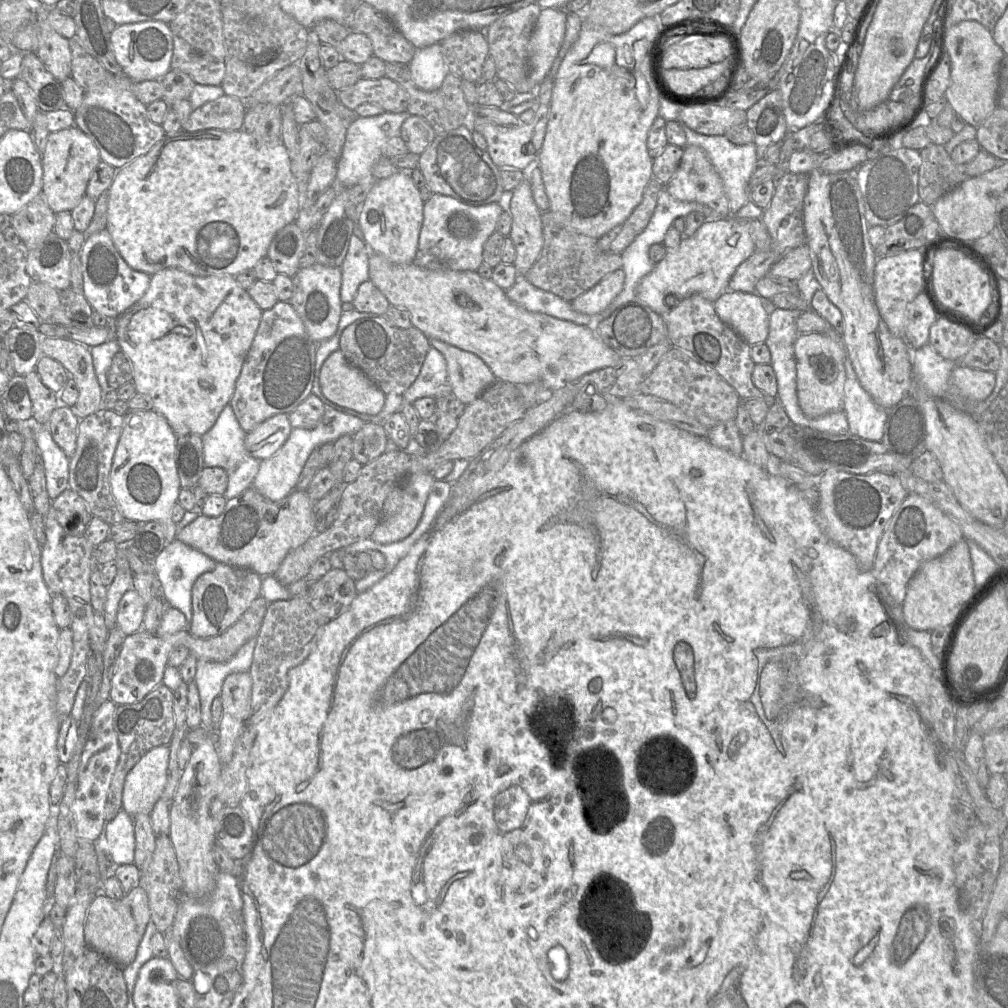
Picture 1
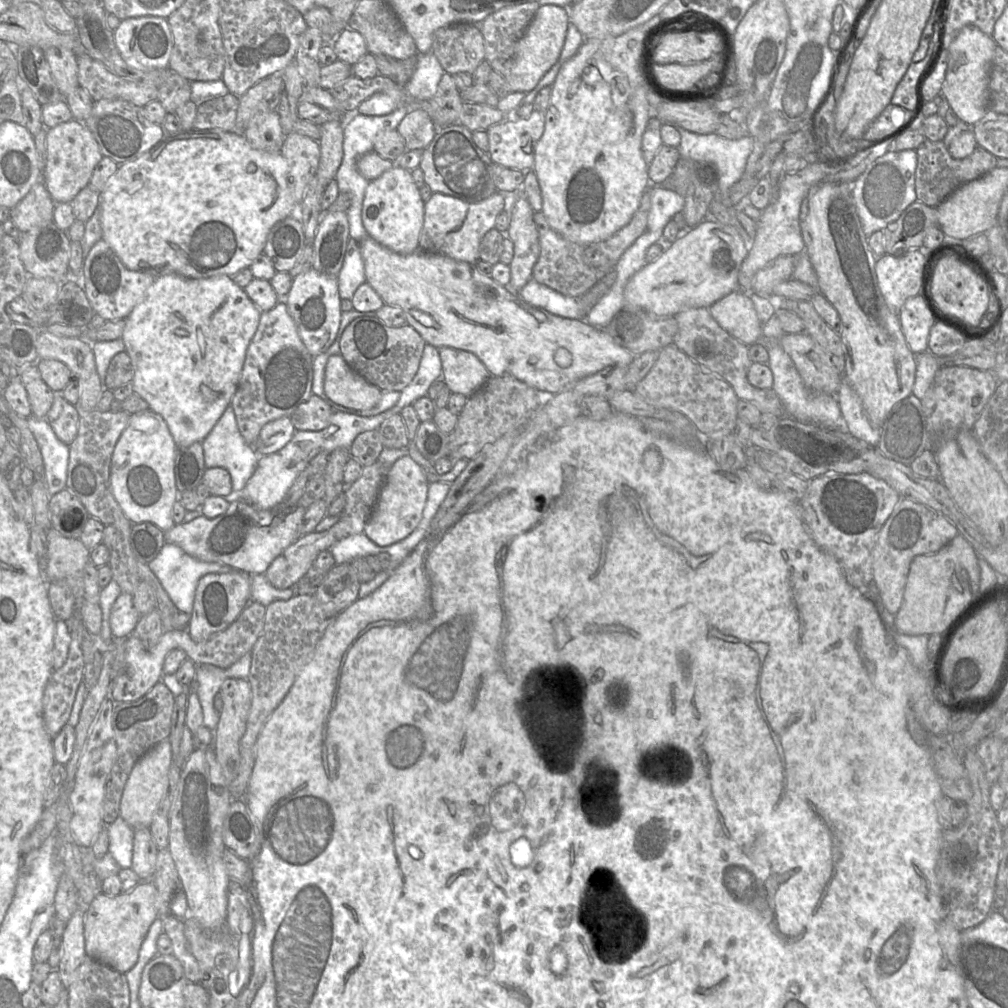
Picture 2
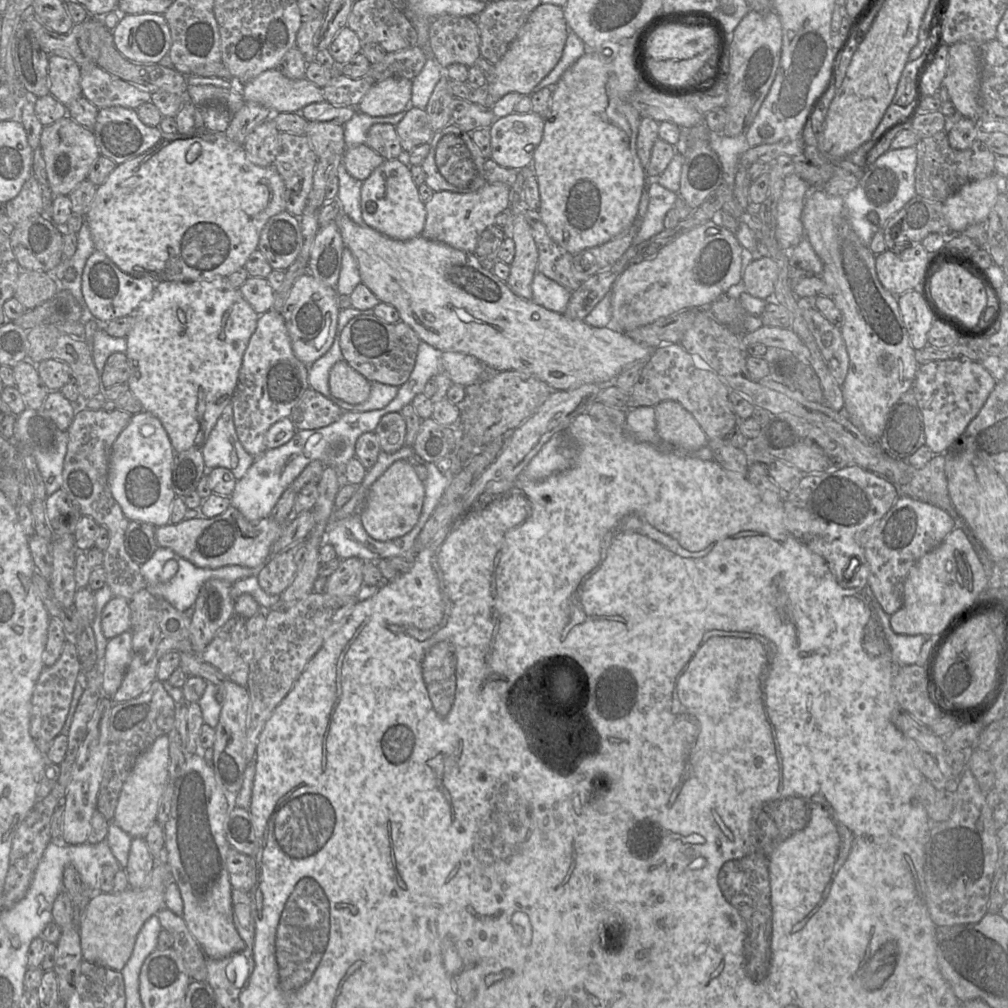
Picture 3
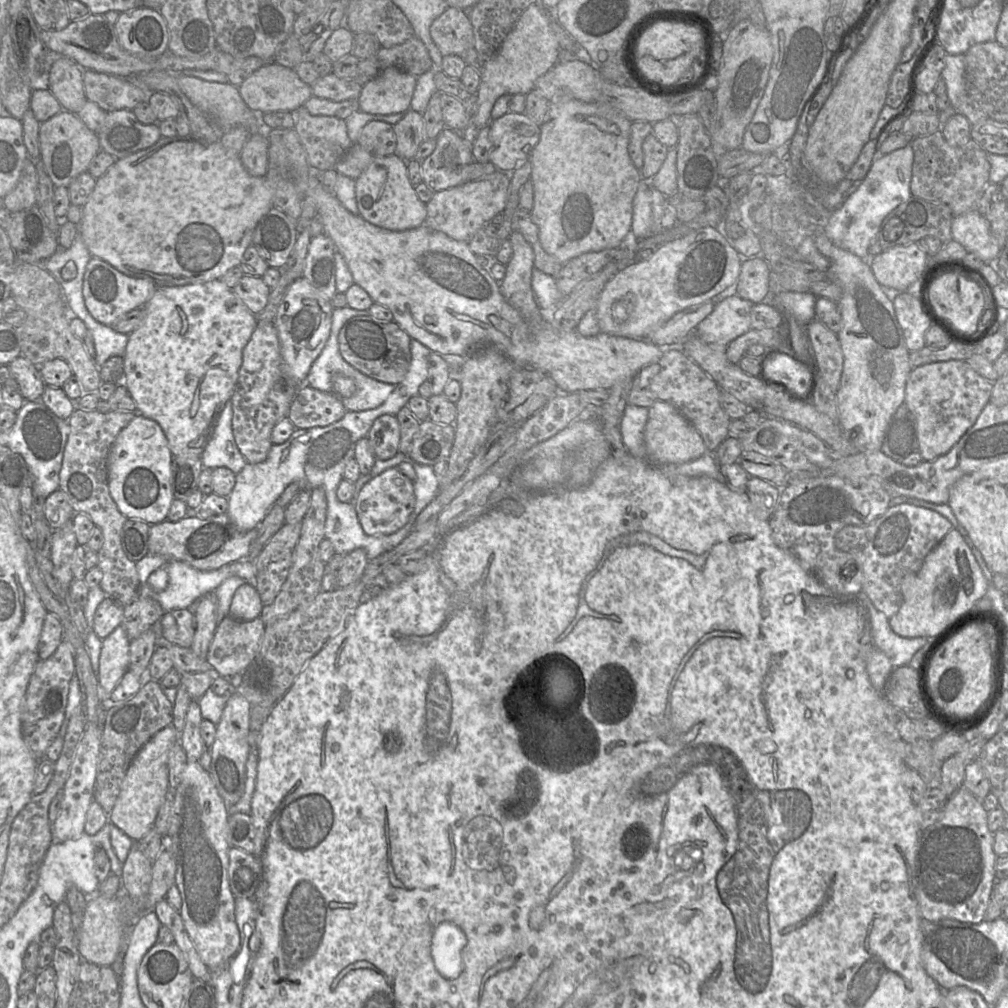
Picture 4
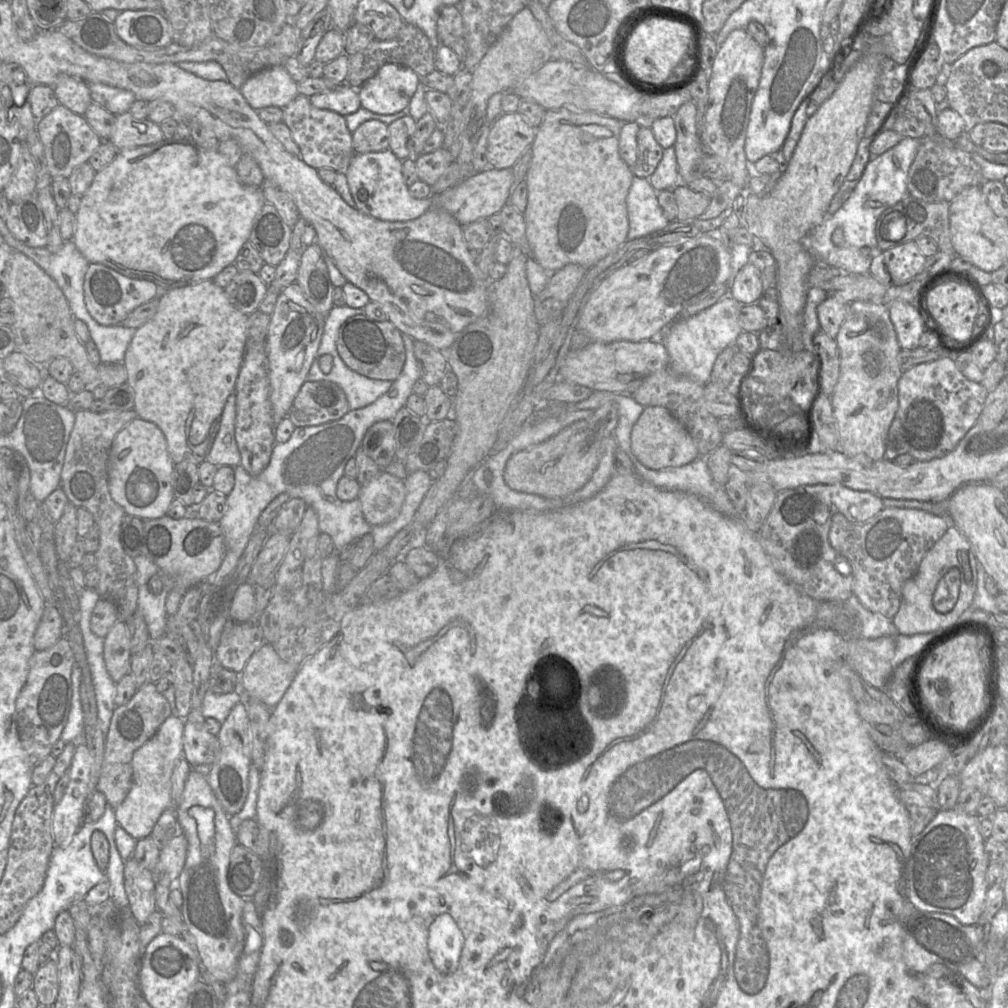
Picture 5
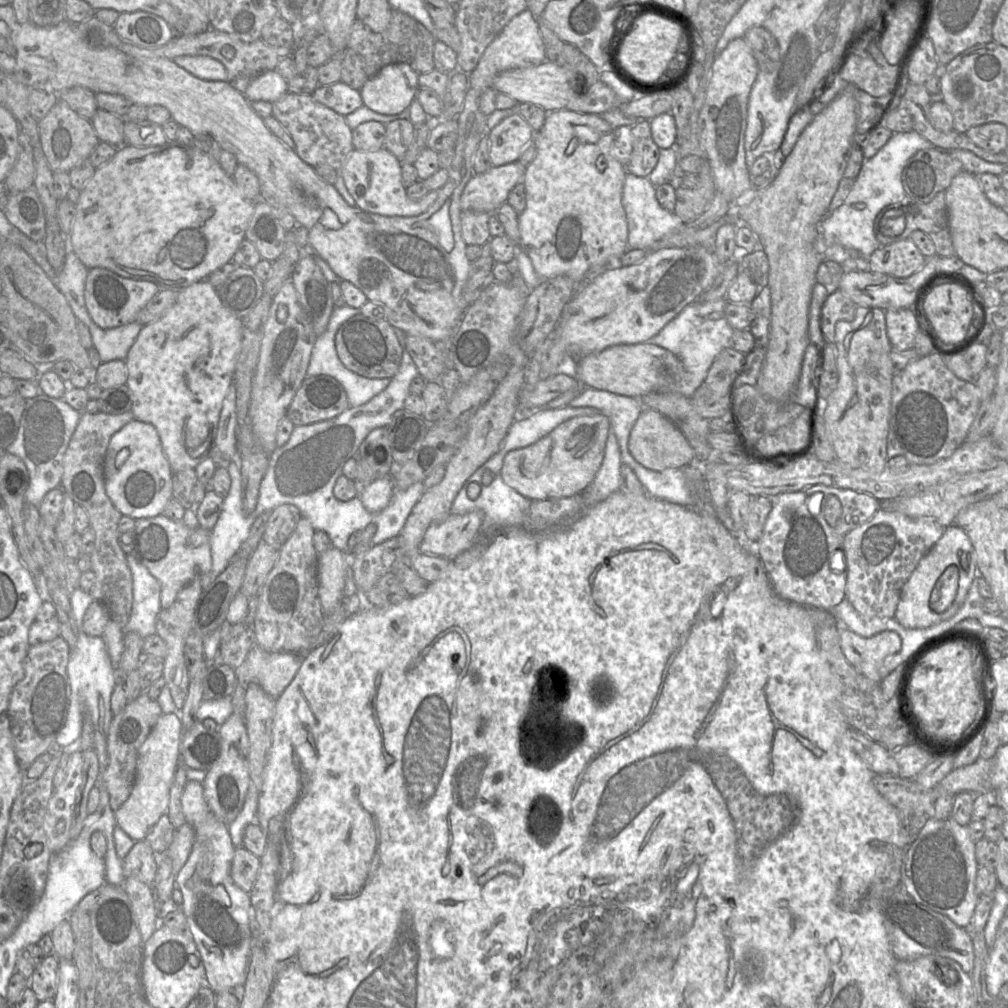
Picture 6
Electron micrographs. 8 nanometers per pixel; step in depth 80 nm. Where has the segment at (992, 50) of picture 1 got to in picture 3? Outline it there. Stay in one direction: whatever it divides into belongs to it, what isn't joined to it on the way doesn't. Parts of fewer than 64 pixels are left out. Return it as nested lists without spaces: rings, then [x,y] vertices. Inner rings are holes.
[[[957,42],[949,47],[948,67],[942,85],[963,117],[975,120],[980,115],[980,62],[976,44]]]

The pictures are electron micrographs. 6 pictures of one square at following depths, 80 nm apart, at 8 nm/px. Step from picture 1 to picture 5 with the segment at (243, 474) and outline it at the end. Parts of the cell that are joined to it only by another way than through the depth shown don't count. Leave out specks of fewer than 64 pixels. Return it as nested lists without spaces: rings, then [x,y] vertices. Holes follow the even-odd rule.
[[[233,392],[226,400],[215,439],[210,446],[205,461],[215,466],[235,467],[241,464],[241,456],[235,439],[235,420],[236,394]]]

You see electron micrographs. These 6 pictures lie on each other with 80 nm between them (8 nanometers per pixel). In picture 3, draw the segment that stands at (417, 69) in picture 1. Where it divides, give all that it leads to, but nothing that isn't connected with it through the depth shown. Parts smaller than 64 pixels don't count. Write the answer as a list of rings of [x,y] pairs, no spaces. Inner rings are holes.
[[[430,48],[430,53],[427,54],[428,58],[425,62],[425,65],[423,67],[423,69],[421,70],[421,72],[412,80],[412,95],[411,95],[411,106],[412,107],[416,107],[416,108],[420,108],[420,109],[425,109],[429,99],[434,91],[435,86],[437,85],[437,83],[440,81],[440,79],[442,78],[442,76],[444,75],[444,69],[439,65],[439,63],[436,61],[436,59],[433,57],[432,53],[431,53],[431,48]]]

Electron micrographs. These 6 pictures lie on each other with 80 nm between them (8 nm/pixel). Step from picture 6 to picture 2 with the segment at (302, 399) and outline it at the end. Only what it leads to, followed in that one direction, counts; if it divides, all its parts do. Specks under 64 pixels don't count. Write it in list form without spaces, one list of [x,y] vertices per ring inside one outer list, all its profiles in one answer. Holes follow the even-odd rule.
[[[312,393],[289,417],[296,430],[320,431],[330,426],[329,417],[333,411],[336,410]]]

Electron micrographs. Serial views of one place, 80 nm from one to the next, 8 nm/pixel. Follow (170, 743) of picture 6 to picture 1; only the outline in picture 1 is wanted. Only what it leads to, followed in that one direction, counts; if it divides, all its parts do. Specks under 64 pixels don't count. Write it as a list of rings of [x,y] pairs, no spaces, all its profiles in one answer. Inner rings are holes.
[[[168,745],[151,749],[126,776],[122,808],[130,816],[150,815],[162,797],[167,782],[169,754]]]

